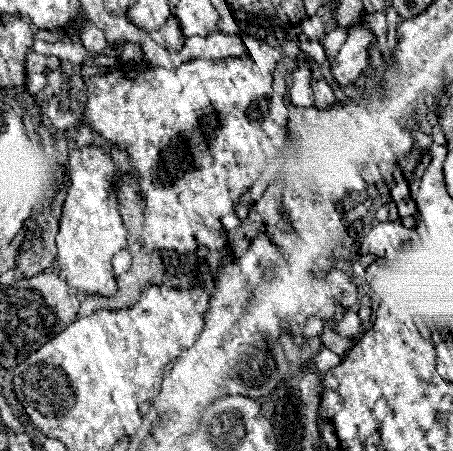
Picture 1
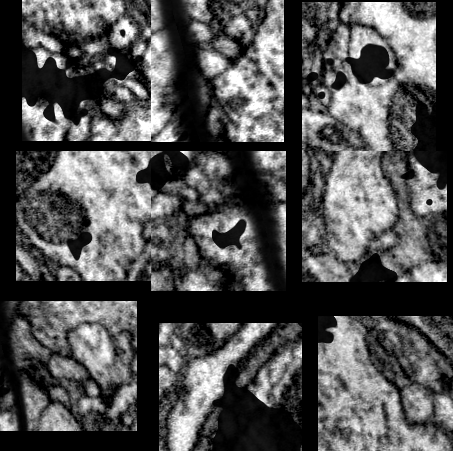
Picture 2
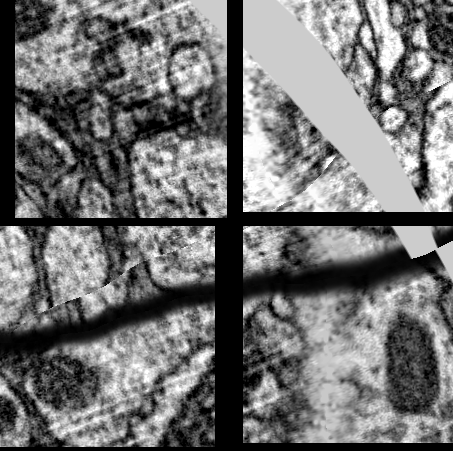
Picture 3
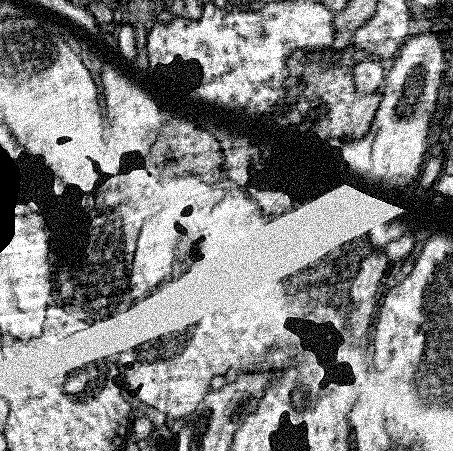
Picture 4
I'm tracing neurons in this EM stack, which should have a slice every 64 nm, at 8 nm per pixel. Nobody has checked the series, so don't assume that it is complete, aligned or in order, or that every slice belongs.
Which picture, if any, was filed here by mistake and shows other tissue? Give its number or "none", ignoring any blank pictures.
none

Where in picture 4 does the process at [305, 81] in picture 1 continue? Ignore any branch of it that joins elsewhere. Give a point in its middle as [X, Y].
[369, 77]

